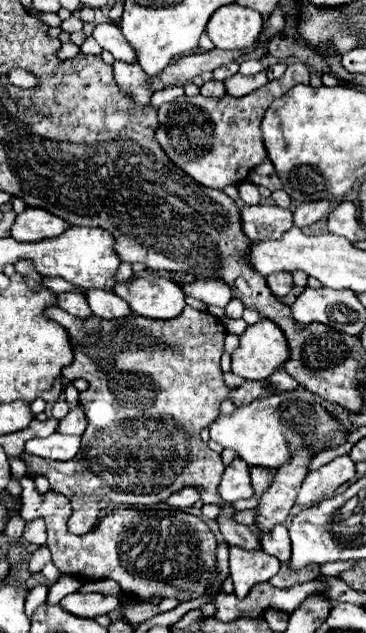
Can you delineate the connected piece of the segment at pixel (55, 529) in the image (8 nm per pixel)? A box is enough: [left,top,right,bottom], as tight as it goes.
[20,475,218,603]

